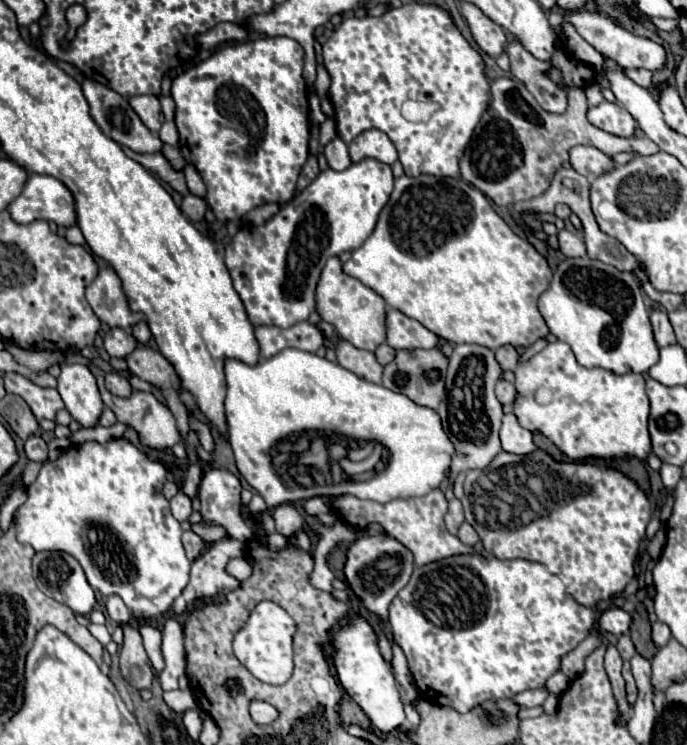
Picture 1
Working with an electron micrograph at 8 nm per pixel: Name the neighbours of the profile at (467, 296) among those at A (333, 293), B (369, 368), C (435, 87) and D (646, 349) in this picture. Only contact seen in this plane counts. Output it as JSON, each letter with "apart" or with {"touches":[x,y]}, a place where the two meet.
{"A":{"touches":[365,285]},"B":"apart","C":{"touches":[432,175]},"D":{"touches":[539,298]}}

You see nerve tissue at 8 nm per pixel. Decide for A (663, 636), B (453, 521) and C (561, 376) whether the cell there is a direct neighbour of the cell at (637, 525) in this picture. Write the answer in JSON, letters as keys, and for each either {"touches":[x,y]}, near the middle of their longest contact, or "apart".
{"A":"apart","B":{"touches":[462,508]},"C":{"touches":[579,461]}}

